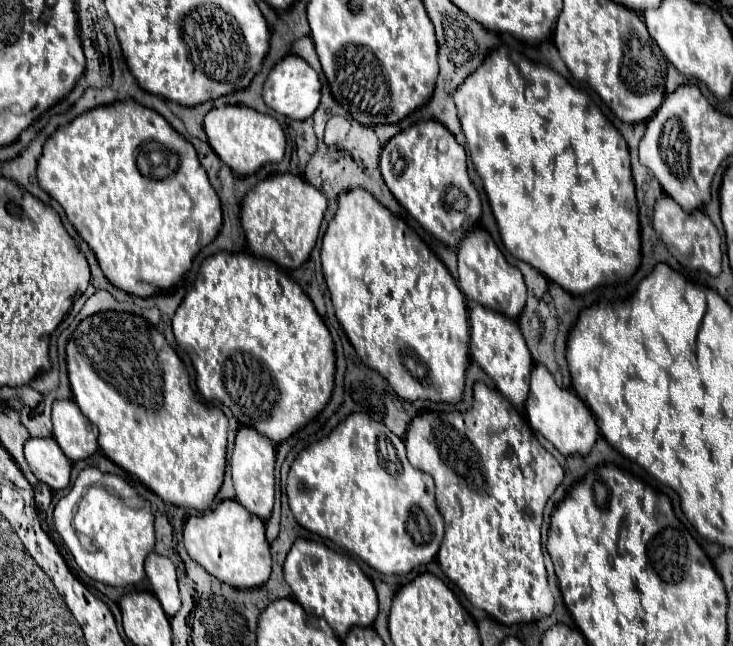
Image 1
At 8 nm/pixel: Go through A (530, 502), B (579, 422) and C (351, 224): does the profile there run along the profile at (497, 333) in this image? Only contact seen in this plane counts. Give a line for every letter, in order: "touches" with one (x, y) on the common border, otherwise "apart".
A: touches (509, 401)
B: touches (528, 388)
C: touches (469, 331)

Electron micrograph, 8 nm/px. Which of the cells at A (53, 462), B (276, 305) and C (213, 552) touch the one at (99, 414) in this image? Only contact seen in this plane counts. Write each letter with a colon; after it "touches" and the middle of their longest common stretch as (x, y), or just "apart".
A: apart
B: touches (200, 395)
C: touches (204, 511)

